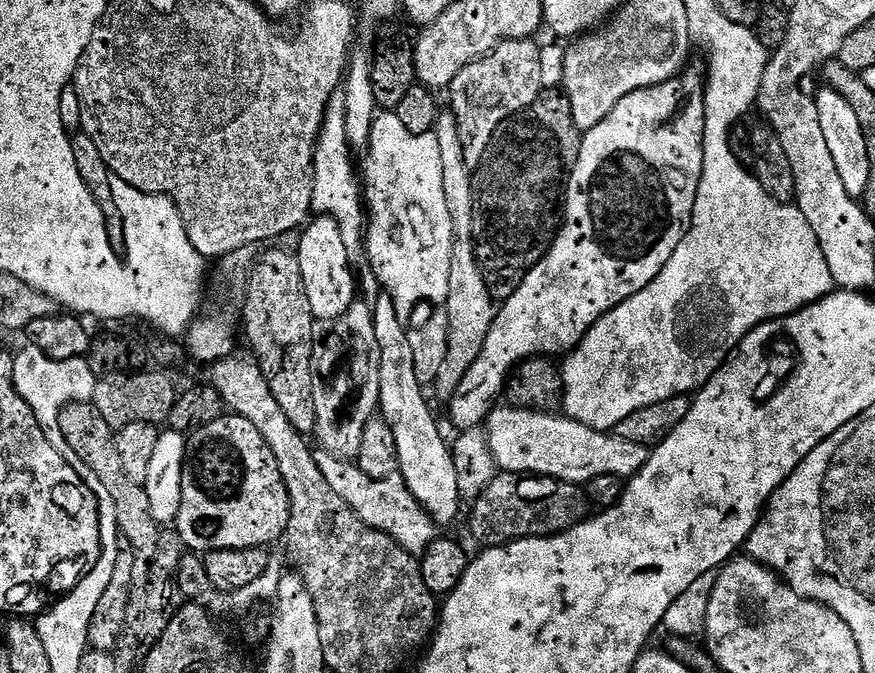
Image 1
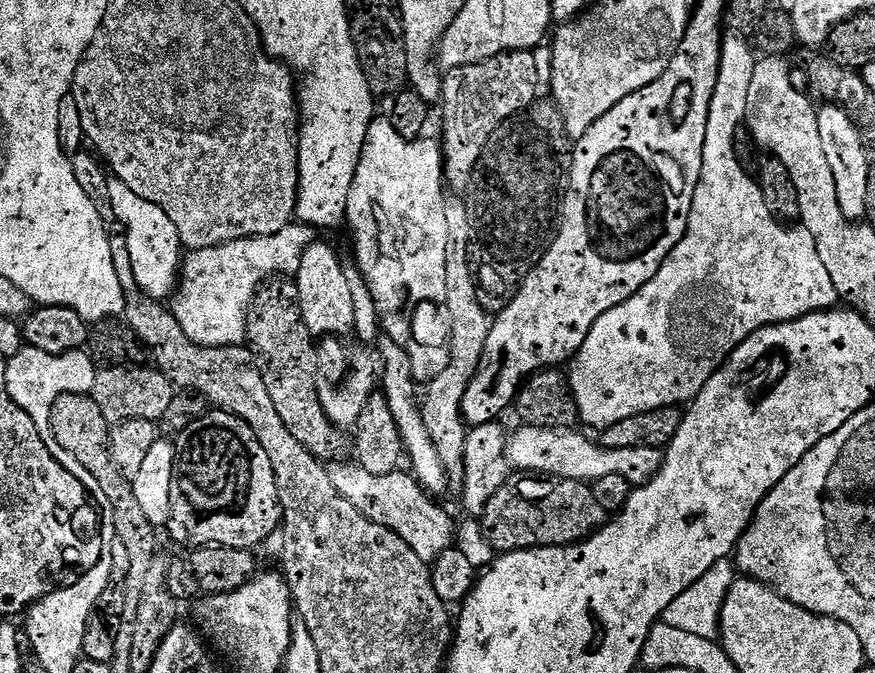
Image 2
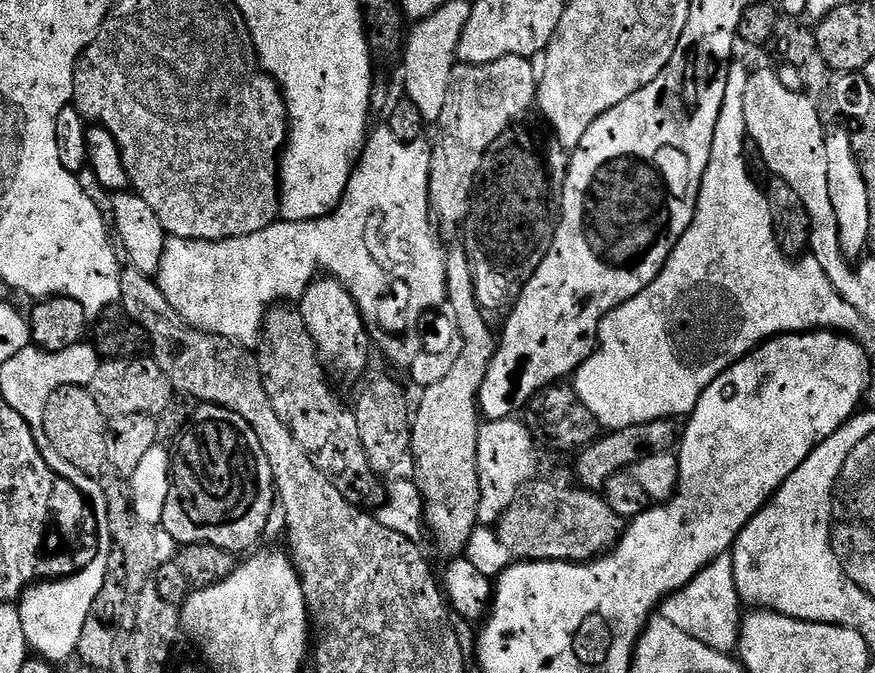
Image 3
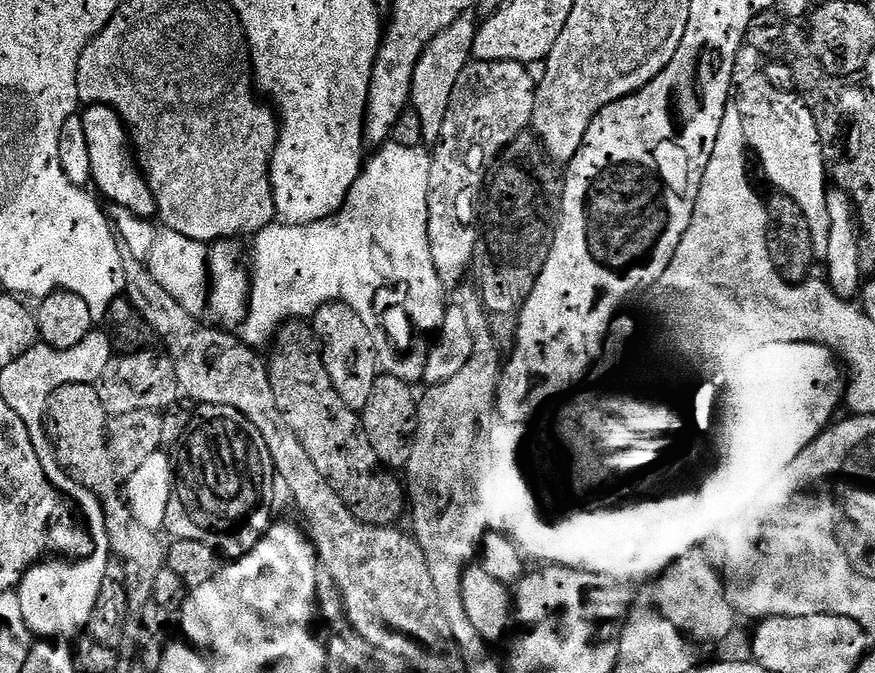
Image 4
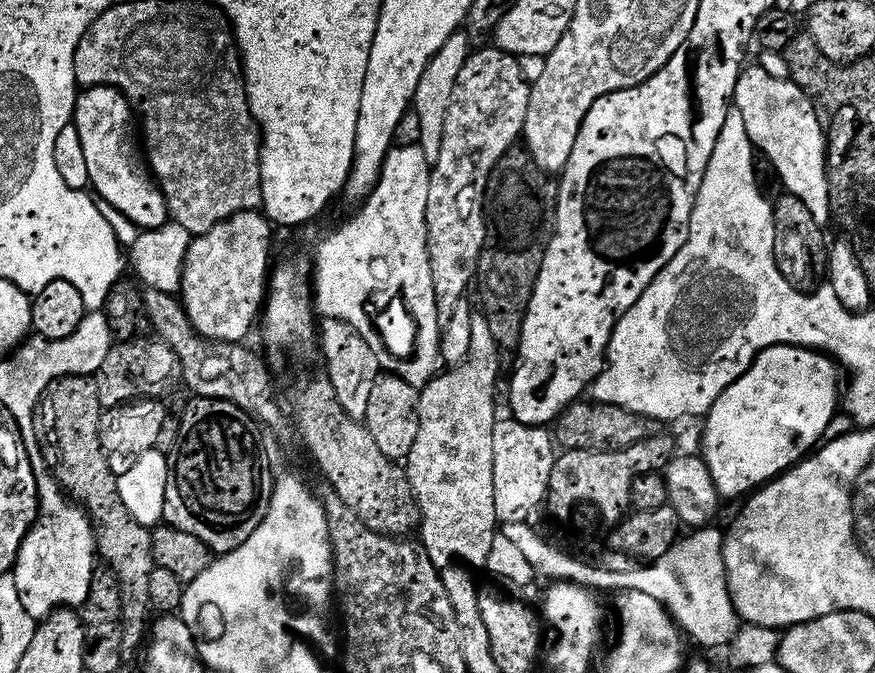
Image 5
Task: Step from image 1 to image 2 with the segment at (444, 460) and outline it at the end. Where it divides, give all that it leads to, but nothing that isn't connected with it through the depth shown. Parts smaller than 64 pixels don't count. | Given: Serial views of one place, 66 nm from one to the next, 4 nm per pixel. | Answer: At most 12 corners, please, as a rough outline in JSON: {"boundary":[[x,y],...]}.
{"boundary":[[381,340],[382,394],[411,475],[429,494],[450,481],[426,430],[408,348]]}

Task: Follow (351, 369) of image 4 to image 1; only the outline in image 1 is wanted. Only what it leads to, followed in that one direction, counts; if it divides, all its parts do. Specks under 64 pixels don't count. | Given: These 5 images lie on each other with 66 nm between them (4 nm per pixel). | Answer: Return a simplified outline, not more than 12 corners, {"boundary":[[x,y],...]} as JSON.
{"boundary":[[316,216],[299,233],[302,282],[317,321],[358,300],[338,222]]}

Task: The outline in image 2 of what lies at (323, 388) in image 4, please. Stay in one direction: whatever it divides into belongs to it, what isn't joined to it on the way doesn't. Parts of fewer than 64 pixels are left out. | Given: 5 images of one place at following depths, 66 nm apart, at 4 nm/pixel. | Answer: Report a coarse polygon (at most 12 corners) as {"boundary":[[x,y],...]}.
{"boundary":[[265,283],[248,339],[278,418],[321,462],[345,433],[322,410],[320,353],[295,283]]}

